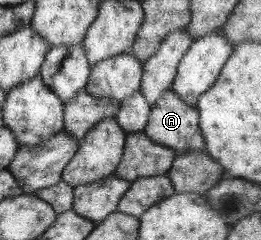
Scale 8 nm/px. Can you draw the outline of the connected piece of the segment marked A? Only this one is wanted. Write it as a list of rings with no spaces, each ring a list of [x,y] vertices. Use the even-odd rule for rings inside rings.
[[[171,88],[150,107],[149,118],[142,130],[155,144],[165,145],[175,154],[204,150],[198,127],[196,107],[181,101]]]

